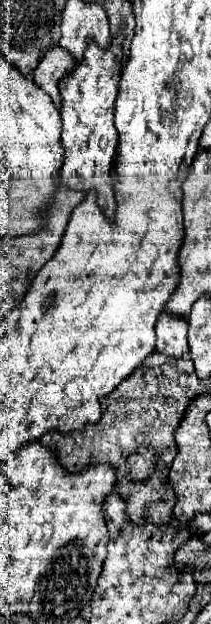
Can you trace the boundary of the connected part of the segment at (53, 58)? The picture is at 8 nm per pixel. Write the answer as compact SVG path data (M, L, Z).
M54 46L44 54L42 62L34 70L34 82L52 98L56 108L62 106L58 84L60 84L62 76L66 76L66 72L70 72L70 68L74 68L74 64L76 62L72 60L70 52L62 50L60 46Z

